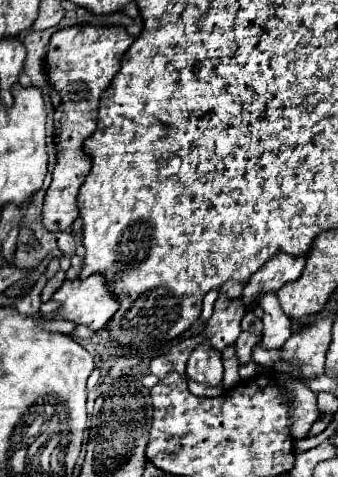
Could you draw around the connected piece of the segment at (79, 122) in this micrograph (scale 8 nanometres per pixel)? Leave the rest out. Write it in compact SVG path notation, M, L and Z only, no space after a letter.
M75 25L65 27L53 33L49 51L47 51L47 67L49 81L61 95L63 117L57 127L57 165L53 169L51 187L45 193L43 203L43 225L49 231L65 231L79 217L77 195L91 171L91 155L83 151L83 141L97 127L97 107L101 93L109 87L111 79L121 67L121 59L125 51L131 47L133 37L125 31L125 27L95 27L95 25Z

